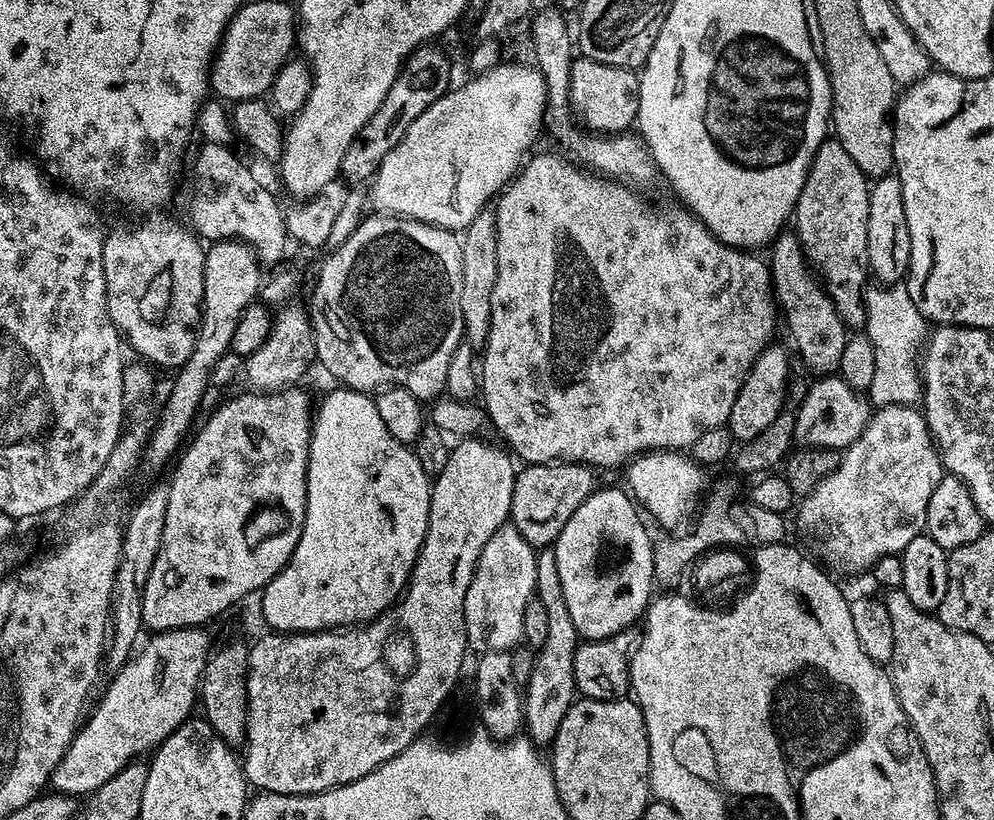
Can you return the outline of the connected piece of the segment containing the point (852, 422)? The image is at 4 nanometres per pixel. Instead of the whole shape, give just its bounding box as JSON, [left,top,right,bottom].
[795,374,870,450]

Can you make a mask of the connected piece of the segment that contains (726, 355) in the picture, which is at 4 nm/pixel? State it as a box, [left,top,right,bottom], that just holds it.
[478,152,778,470]

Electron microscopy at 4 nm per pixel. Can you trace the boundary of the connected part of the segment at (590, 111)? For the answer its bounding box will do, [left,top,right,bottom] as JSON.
[568,58,640,134]

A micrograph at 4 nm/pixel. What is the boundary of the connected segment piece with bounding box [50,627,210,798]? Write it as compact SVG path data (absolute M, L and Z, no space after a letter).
M203 627L175 628L169 632L157 632L152 641L144 649L137 651L108 684L104 697L96 709L83 721L66 754L58 762L52 772L51 787L64 796L87 798L97 792L110 778L117 776L125 766L137 758L144 758L159 748L162 741L171 732L176 731L179 724L193 715L192 707L197 707L198 693L202 687L204 667L208 664L210 647L208 636Z

